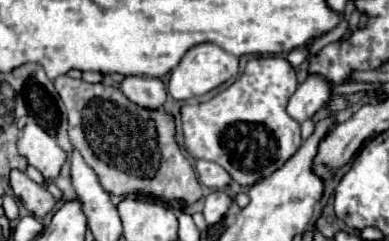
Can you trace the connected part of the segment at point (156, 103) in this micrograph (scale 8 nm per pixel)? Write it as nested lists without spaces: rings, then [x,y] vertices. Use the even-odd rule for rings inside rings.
[[[128,75],[120,83],[120,91],[140,107],[150,107],[150,109],[160,109],[166,101],[166,89],[160,79],[154,77],[138,77],[138,75]]]

